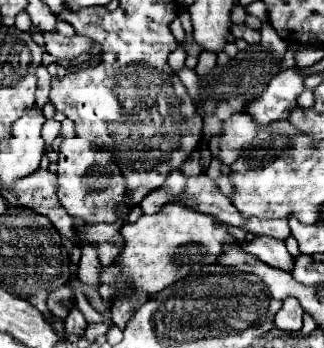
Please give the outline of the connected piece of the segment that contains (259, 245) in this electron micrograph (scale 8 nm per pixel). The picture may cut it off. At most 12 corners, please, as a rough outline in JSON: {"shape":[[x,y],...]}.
{"shape":[[262,235],[243,242],[267,266],[293,270],[293,256],[285,242]]}

